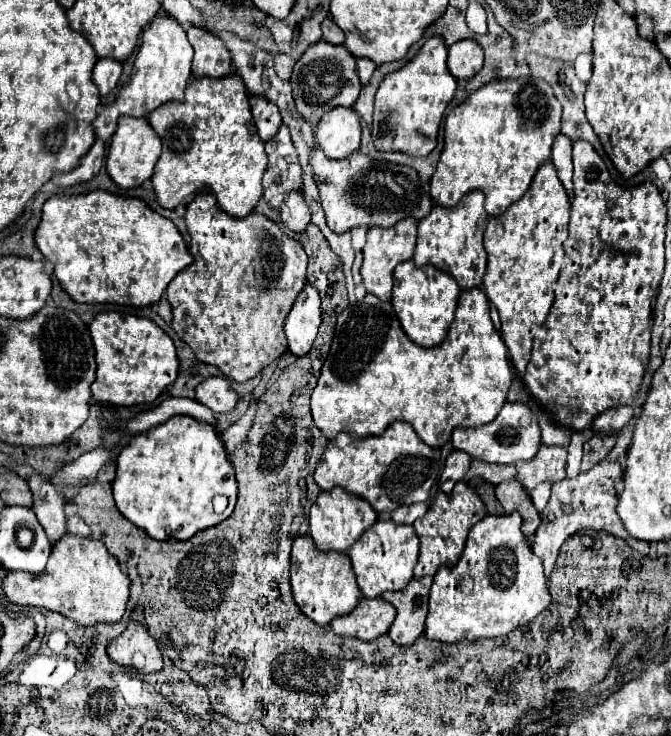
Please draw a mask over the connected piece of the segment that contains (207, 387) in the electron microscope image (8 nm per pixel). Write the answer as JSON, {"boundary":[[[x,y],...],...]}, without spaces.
{"boundary":[[[210,377],[196,387],[196,401],[210,407],[214,413],[232,411],[240,395],[230,387],[230,381],[224,377]]]}

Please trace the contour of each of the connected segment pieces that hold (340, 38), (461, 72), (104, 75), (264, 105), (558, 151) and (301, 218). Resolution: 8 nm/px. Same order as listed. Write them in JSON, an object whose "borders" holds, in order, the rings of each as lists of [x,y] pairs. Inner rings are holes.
{"borders":[[[[326,17],[324,19],[324,23],[322,23],[322,39],[324,41],[328,41],[328,43],[332,43],[332,45],[342,45],[344,43],[344,33],[340,31],[340,27],[330,19],[330,17]]],[[[472,39],[454,43],[448,49],[448,69],[454,75],[454,79],[458,79],[458,81],[474,77],[480,71],[482,61],[484,61],[482,47]]],[[[98,59],[94,67],[94,83],[102,95],[108,95],[122,75],[122,63],[116,59]]],[[[258,95],[250,97],[250,107],[252,107],[252,115],[254,115],[254,121],[256,121],[260,139],[262,141],[272,139],[276,135],[280,123],[282,123],[278,107],[274,103],[270,103],[268,99],[258,97]]],[[[558,135],[552,147],[552,163],[558,171],[558,177],[572,197],[572,143],[566,135]]],[[[290,191],[284,197],[284,205],[280,207],[280,217],[290,231],[294,233],[304,231],[304,227],[310,223],[310,209],[300,191]]]]}

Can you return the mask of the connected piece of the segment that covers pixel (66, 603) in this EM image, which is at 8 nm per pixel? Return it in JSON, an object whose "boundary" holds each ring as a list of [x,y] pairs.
{"boundary":[[[66,533],[52,545],[48,567],[40,575],[10,571],[2,583],[4,595],[22,607],[38,607],[62,613],[78,625],[116,623],[126,611],[130,579],[102,541]]]}

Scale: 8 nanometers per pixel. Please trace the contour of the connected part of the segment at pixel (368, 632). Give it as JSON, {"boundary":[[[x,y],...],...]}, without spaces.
{"boundary":[[[362,597],[354,607],[354,611],[332,619],[330,629],[336,635],[344,635],[344,637],[348,635],[362,641],[372,641],[390,629],[394,617],[396,617],[396,609],[382,597],[376,599]]]}

